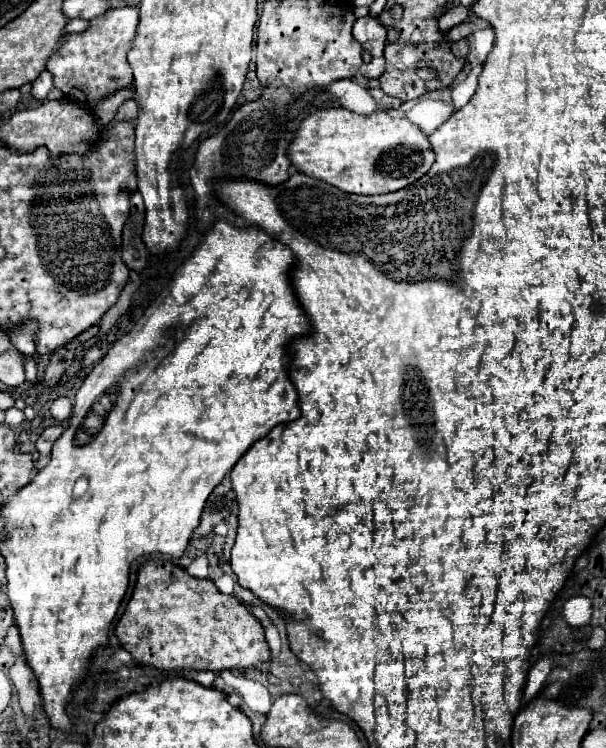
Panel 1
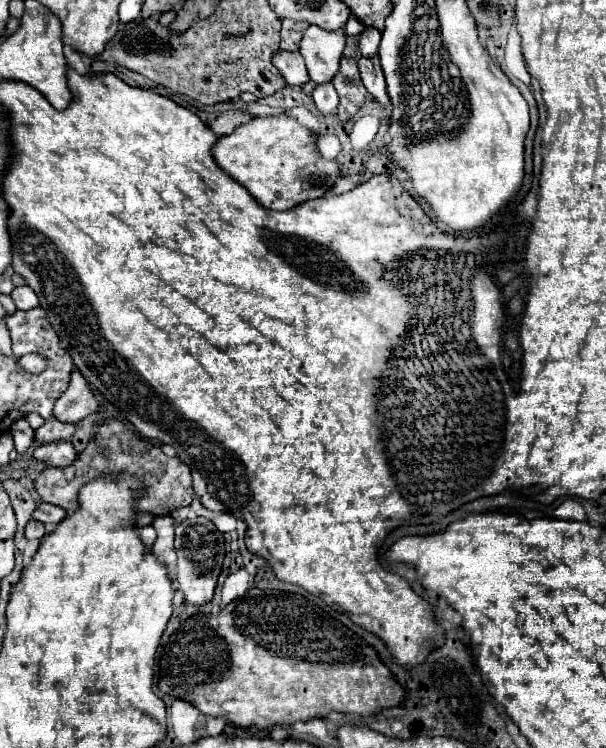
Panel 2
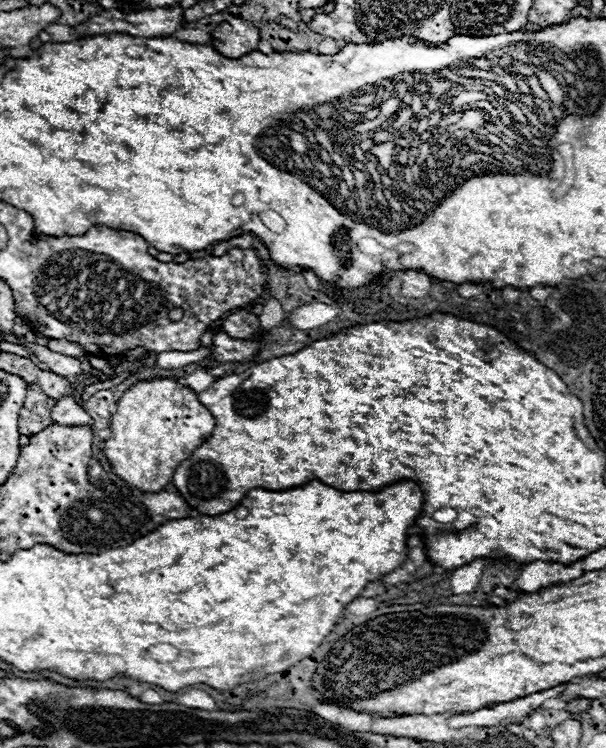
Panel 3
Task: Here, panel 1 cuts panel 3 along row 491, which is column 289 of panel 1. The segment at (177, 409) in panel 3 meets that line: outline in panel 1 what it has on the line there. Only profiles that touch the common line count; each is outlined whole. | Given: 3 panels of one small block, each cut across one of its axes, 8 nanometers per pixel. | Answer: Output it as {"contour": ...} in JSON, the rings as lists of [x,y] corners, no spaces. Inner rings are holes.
{"contour":[[[322,108],[306,116],[298,124],[286,156],[298,172],[332,184],[342,192],[366,196],[388,194],[410,186],[434,162],[426,134],[406,118],[390,116],[388,112],[362,116],[346,108]]]}

